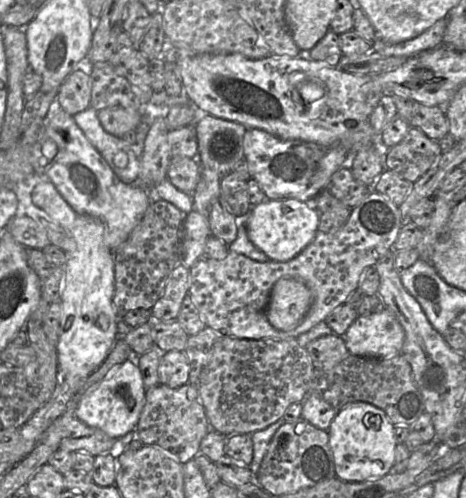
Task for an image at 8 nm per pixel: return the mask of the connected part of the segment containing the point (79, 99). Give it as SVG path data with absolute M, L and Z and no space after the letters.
M89 62L74 69L65 79L58 90L57 102L69 115L90 107L91 78L89 76Z

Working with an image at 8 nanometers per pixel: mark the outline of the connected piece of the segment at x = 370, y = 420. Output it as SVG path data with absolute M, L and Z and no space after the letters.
M352 402L339 410L327 430L336 477L364 482L391 473L396 457L394 425L385 412L367 402Z

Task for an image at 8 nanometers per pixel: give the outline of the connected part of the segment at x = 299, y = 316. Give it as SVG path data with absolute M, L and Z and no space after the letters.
M281 278L271 290L266 317L275 329L290 331L305 318L312 302L311 291L301 281Z

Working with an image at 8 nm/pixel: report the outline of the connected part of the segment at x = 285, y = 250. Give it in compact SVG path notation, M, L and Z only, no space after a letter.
M295 198L266 199L251 207L247 216L239 219L245 225L249 240L271 261L286 262L296 257L314 239L320 213L311 202Z

